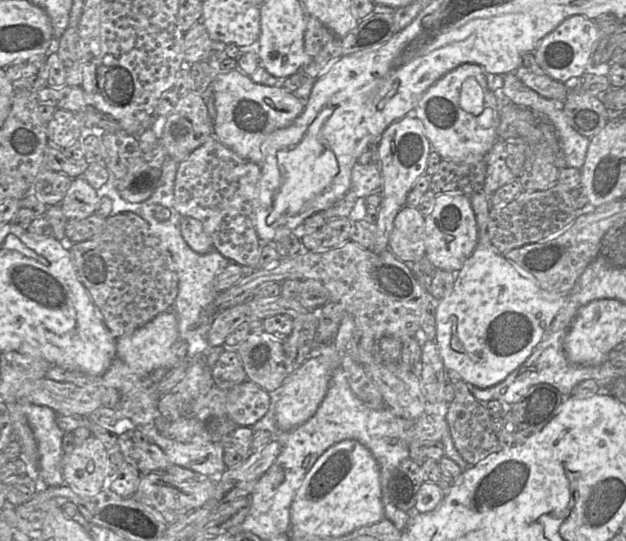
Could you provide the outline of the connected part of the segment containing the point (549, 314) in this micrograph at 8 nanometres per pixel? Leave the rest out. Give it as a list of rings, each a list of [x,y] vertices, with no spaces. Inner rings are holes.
[[[482,192],[467,196],[470,197],[478,226],[478,243],[462,268],[456,272],[457,279],[452,292],[436,301],[435,342],[444,368],[456,371],[467,384],[485,389],[505,380],[531,356],[565,305],[568,294],[546,291],[522,277],[513,264],[491,244],[488,235],[489,212],[492,207],[489,196]]]

